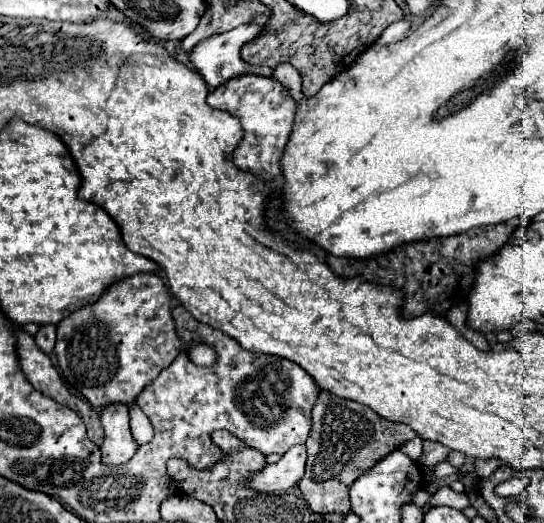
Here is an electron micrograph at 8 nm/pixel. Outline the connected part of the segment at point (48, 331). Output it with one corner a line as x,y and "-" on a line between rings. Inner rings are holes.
40,325
38,333
34,335
38,347
44,351
44,353
52,353
54,349
54,341
56,341
56,327
54,325

